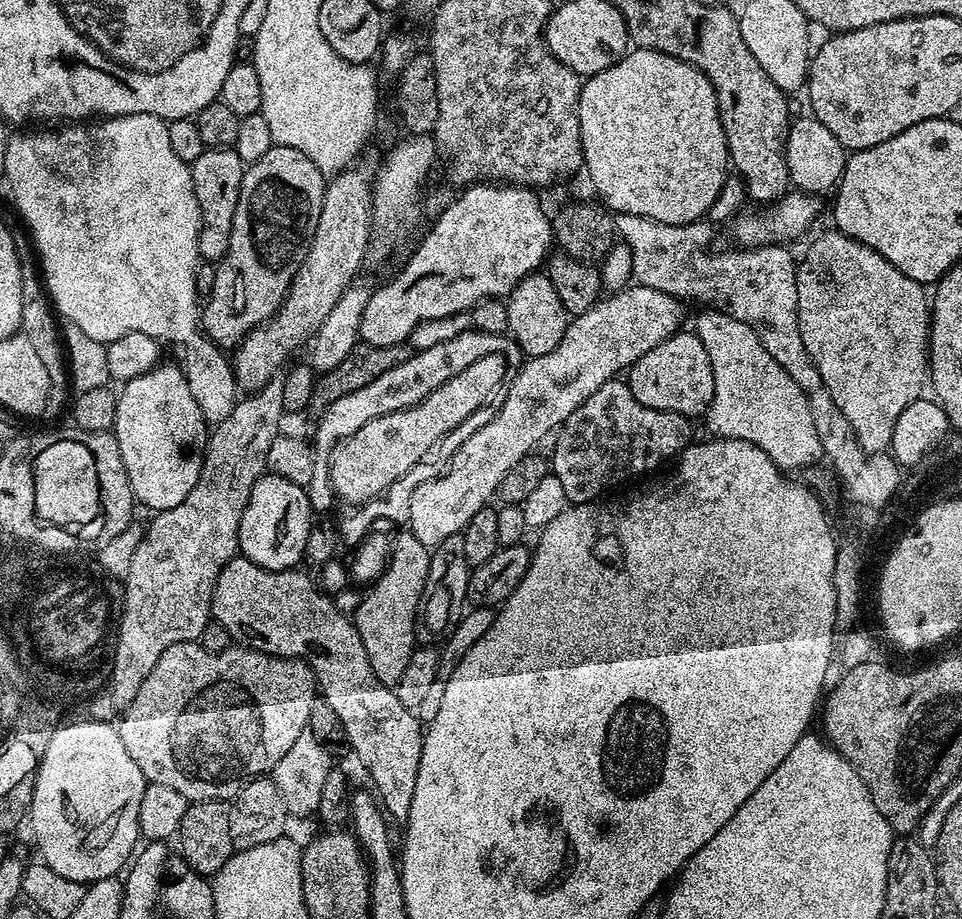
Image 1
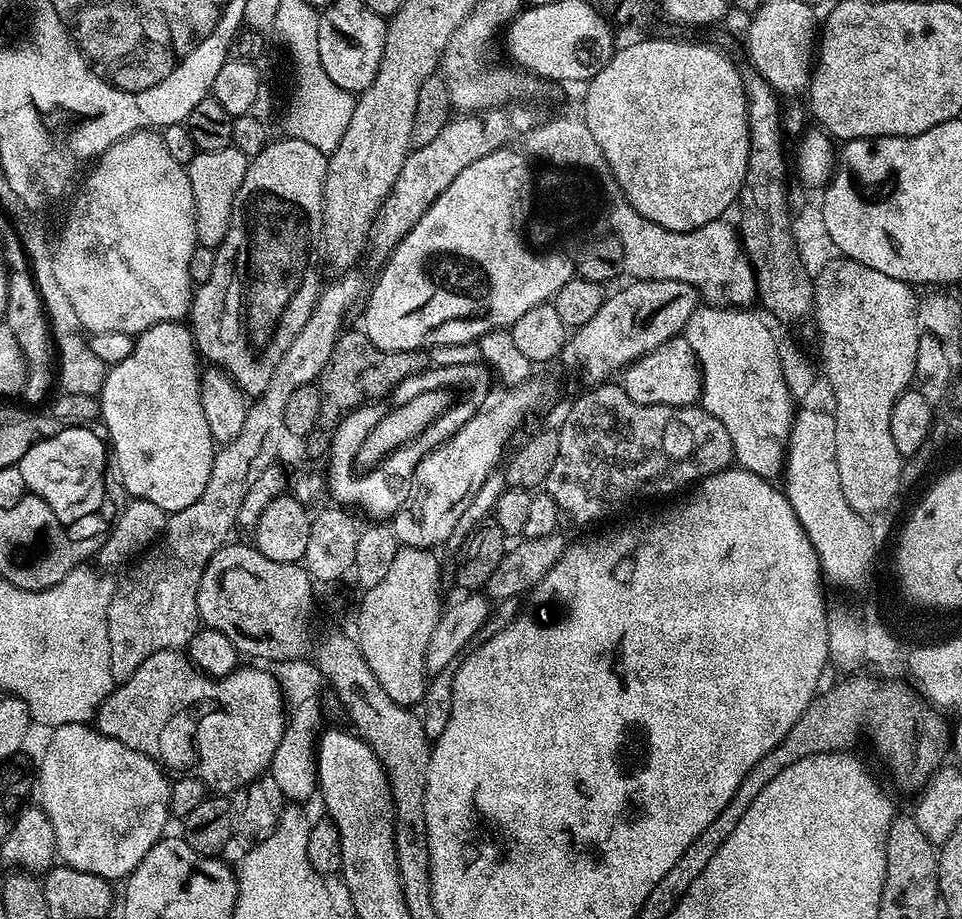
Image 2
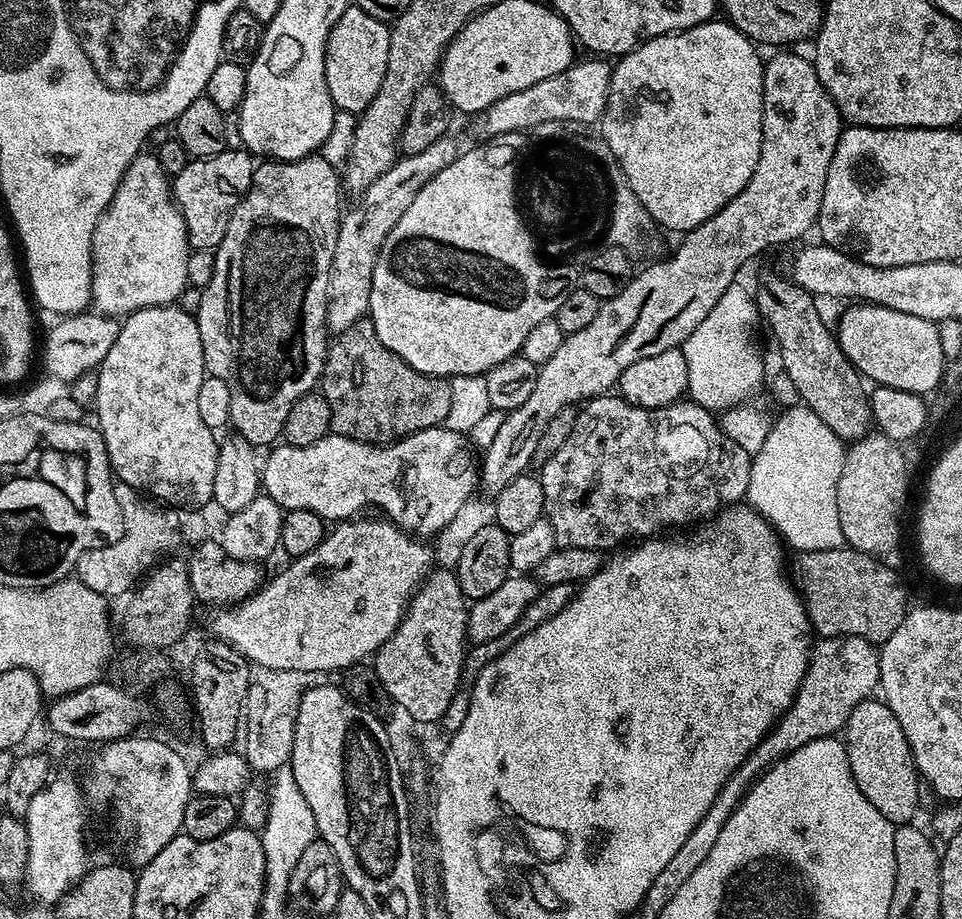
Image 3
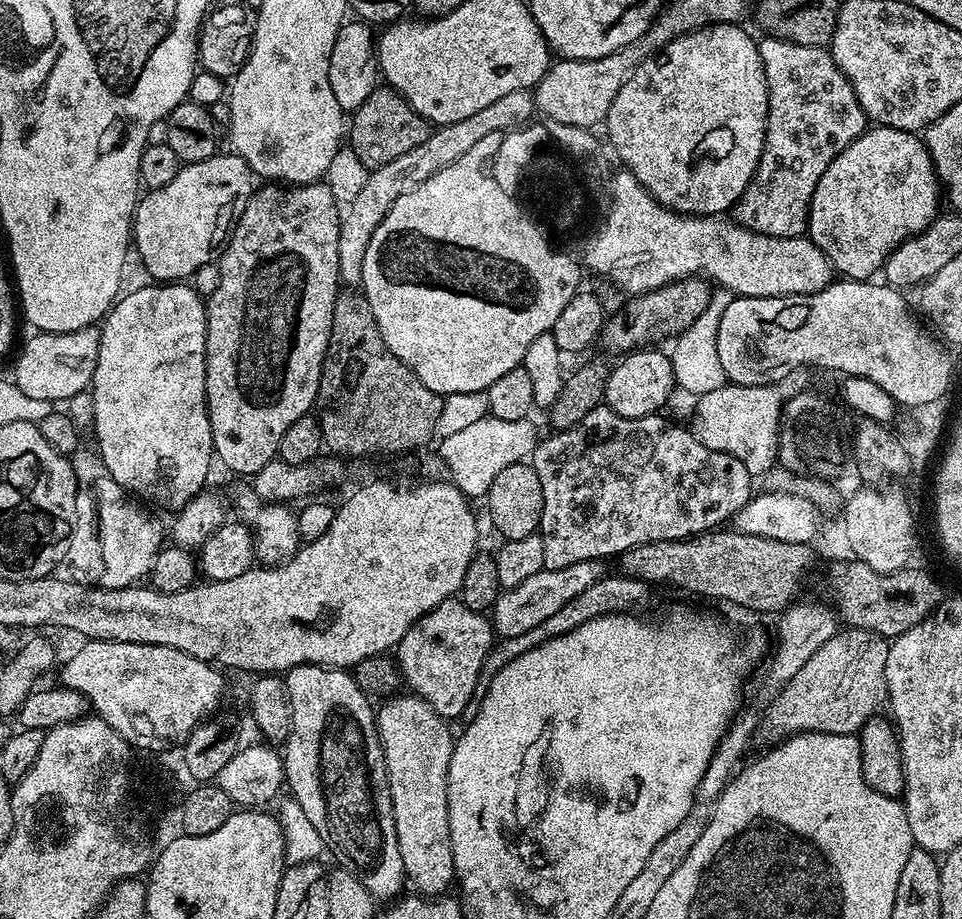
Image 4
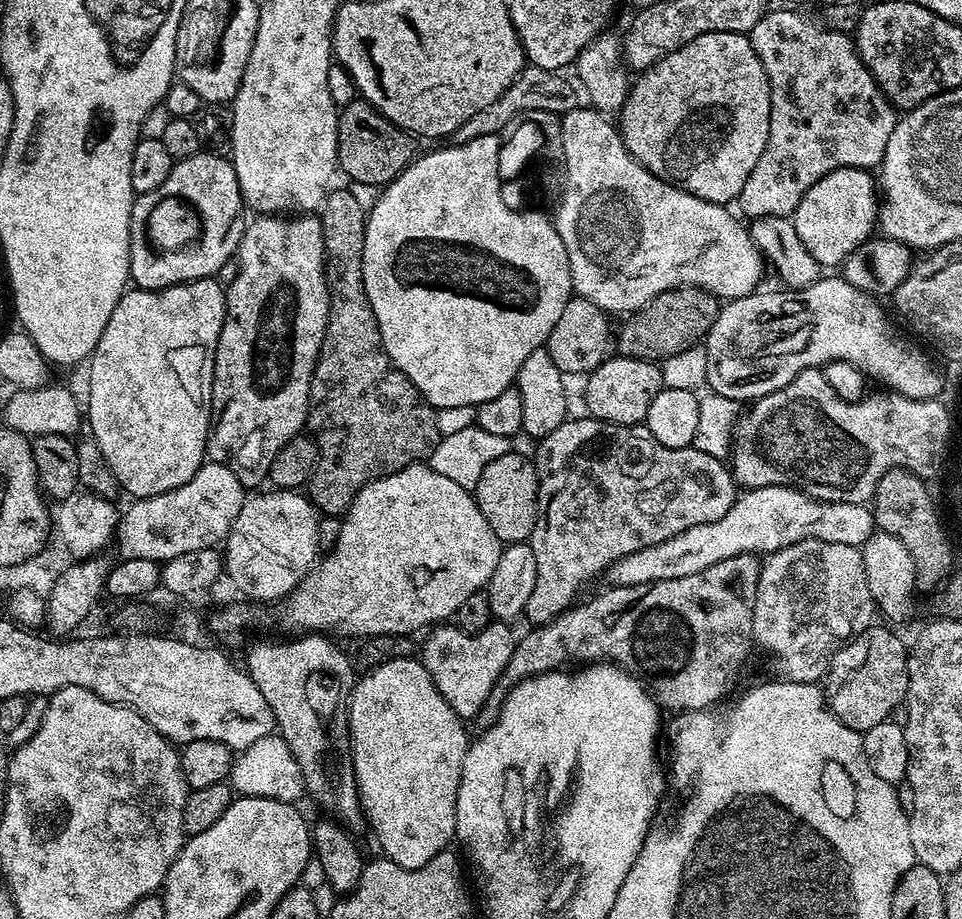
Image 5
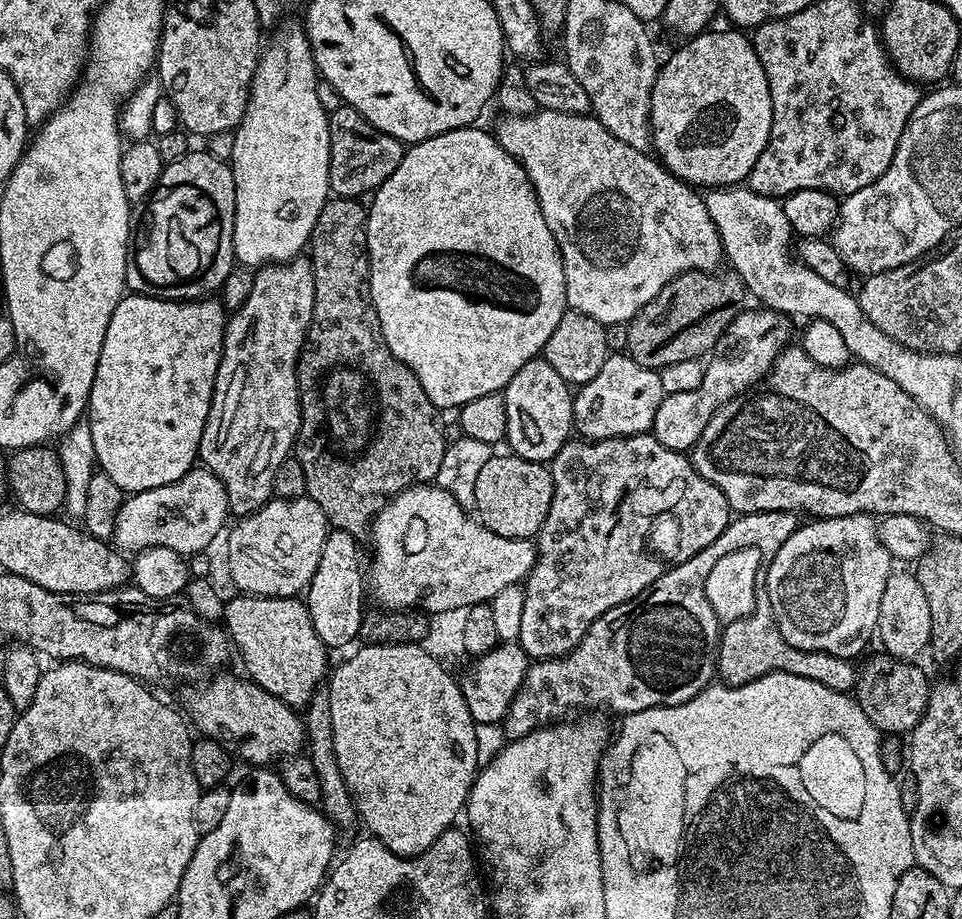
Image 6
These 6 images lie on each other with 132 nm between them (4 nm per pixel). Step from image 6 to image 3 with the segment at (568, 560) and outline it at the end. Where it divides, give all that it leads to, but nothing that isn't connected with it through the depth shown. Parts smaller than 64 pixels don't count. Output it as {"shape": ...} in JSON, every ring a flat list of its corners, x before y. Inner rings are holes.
{"shape":[[605,394,595,396,577,411,574,430,570,430,570,438,566,438,566,443,562,446,562,450,558,450,558,454,554,454,543,464,538,475,544,491,544,516,554,530,557,545,562,548,599,548,604,550,607,549,606,547,615,549,620,546,615,546,615,544,622,543,627,536,652,538,659,533,656,531,660,527,676,528,679,524,692,523,695,525,697,522,707,521,709,517,719,513,725,506,739,505,747,497,751,469,752,456,738,442,734,442,734,439,724,433,721,421,707,408,703,408,701,404,677,402,661,408,643,408,642,406,634,406,619,394]]}

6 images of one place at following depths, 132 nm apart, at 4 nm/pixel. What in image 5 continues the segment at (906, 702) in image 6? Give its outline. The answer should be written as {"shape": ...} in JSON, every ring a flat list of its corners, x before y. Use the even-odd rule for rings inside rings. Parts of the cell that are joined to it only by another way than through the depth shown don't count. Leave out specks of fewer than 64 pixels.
{"shape":[[873,626,867,628,849,640,843,648,839,648,830,661,830,671,826,676,826,699,833,714,846,726,855,732,863,734,882,721,889,719,896,707,905,703,908,695,908,648,898,637,893,629,888,626]]}

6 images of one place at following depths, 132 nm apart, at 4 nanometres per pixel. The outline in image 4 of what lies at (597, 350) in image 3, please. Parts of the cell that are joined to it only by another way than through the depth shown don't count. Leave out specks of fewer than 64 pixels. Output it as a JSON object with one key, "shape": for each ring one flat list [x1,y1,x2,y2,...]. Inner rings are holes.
{"shape":[[765,35,763,39,759,45,768,87,768,125,764,131,762,158,746,190,736,199,734,219,737,224,758,234,782,238,803,236,808,231,808,211,818,178,826,174,826,166,830,166,850,142,866,131,866,117,846,74,838,70,827,47,798,46,789,40,779,40,777,36],[687,276,685,280,676,280,653,292,633,295,621,312,613,312,605,319,599,347,608,352,627,354,655,345,655,340,663,336,675,338,686,330,686,326,690,326,690,322,694,322,694,318,698,318,698,314,702,314,702,310,706,310,712,293,709,281,699,276]]}

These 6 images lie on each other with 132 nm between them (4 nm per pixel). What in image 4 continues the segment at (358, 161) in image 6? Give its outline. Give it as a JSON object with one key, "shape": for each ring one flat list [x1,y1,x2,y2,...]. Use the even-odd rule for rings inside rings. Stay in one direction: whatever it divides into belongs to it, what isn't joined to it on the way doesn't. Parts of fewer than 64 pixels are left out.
{"shape":[[378,86,372,91,370,98,366,98,366,102,362,102,362,106,351,113,346,140,354,154,358,154,362,166,371,170,386,166,386,162,394,162,394,158,414,150,414,146,422,146,422,142,426,142,433,130,433,125,413,110,393,88]]}

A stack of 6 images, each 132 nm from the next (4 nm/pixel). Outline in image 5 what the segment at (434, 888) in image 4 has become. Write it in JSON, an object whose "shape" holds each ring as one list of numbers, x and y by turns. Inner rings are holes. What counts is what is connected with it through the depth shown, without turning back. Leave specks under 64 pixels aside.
{"shape":[[403,656,397,660,386,662,377,668,367,669,361,676,364,677,361,680,359,677,353,683,347,707,348,740,352,743,352,765,356,775,356,785,360,791,360,807,367,827,372,827,372,832,376,835,376,840,380,843,381,850,384,851,381,853,387,859,393,860,394,863,403,868,421,868,426,866,426,862,430,862,430,858,434,858,438,853,445,851,451,845,448,843,453,843,456,840,458,786,462,778,462,762,468,753,470,735,468,736,467,730,464,729,467,728,465,721,461,720,458,714,454,714,450,702,446,702,446,698,442,698,442,694,438,694,438,686,434,686,430,674,424,669,419,659]]}

